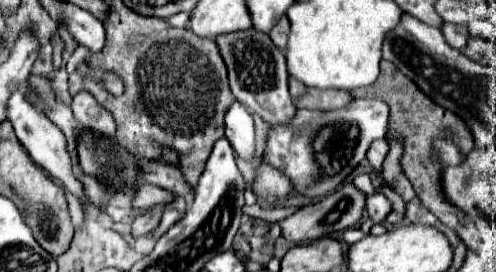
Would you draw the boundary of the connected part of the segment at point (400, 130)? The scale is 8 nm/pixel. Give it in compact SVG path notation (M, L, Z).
M382 60L380 62L380 76L376 80L374 86L366 88L366 90L352 90L352 94L356 98L382 98L388 102L388 106L392 108L392 114L390 114L390 124L388 124L388 134L386 134L386 140L390 140L392 134L400 134L404 138L404 156L402 156L402 168L408 176L408 180L412 182L414 186L414 192L416 196L428 206L428 210L432 210L442 224L450 226L462 240L468 248L476 250L478 248L478 242L480 242L480 236L478 236L478 230L466 220L464 212L460 212L458 208L454 208L452 204L448 204L440 192L440 166L432 164L432 138L436 136L442 136L442 132L446 128L452 130L452 142L458 144L458 148L468 154L472 148L474 148L474 136L468 128L468 124L456 116L452 110L446 110L442 106L438 106L432 98L428 98L414 82L410 82L410 78L406 78L392 62L388 60Z

